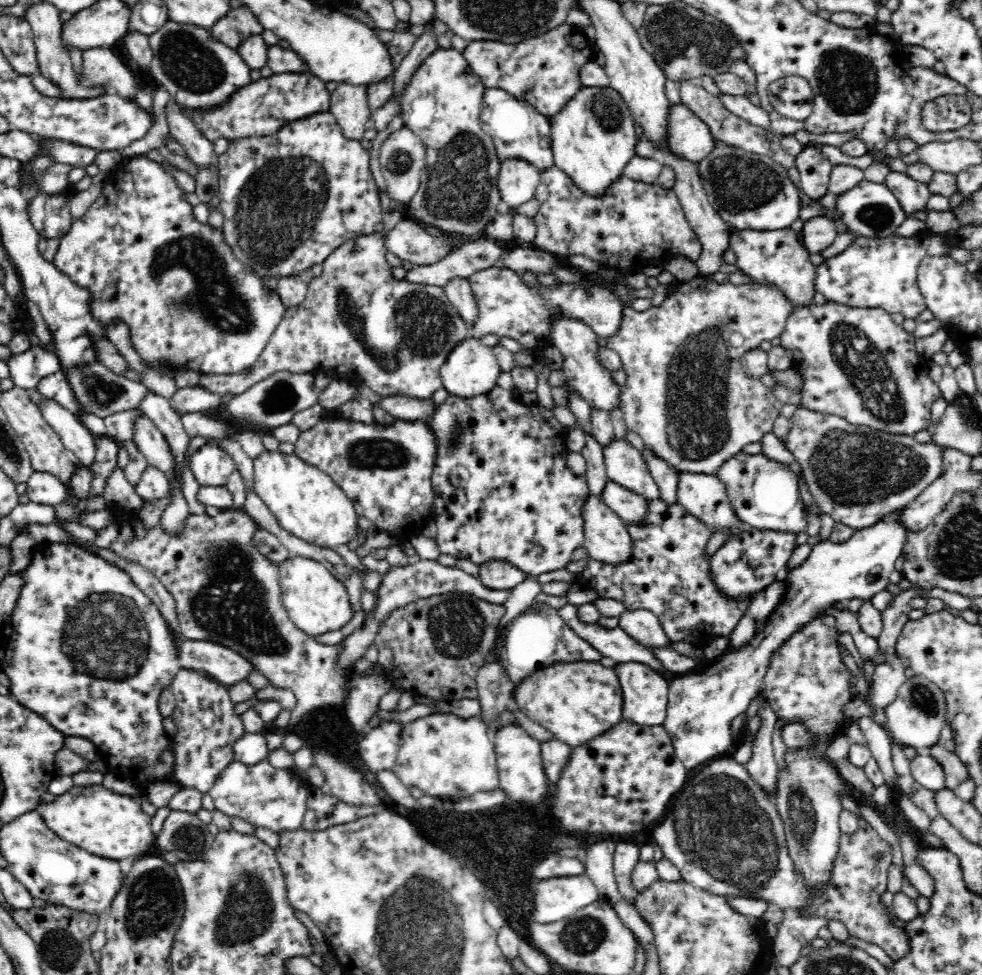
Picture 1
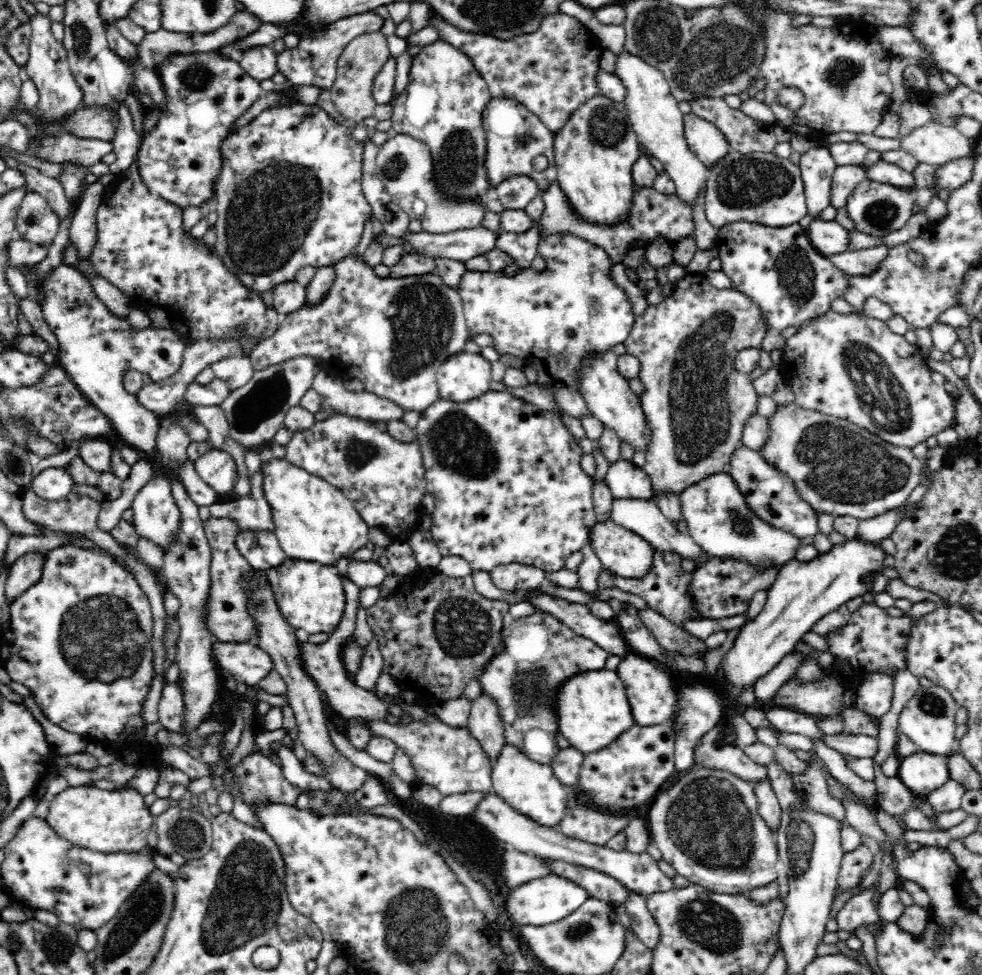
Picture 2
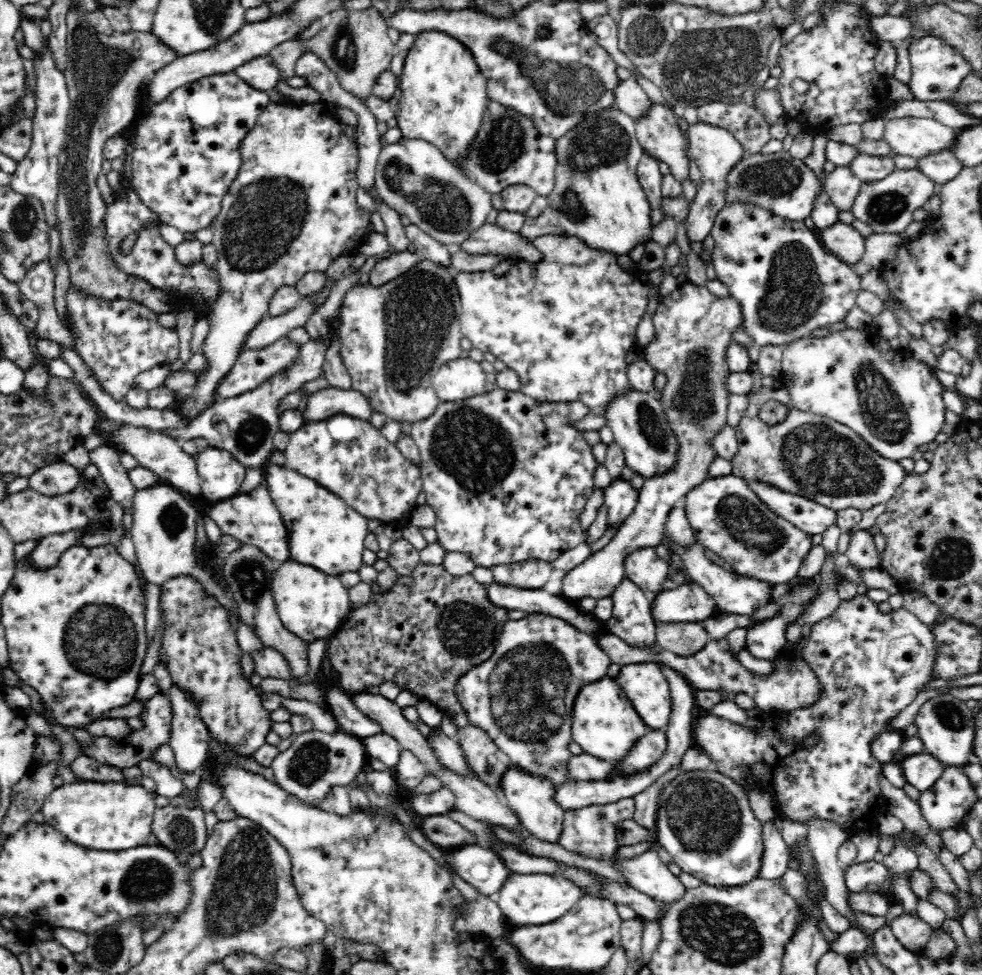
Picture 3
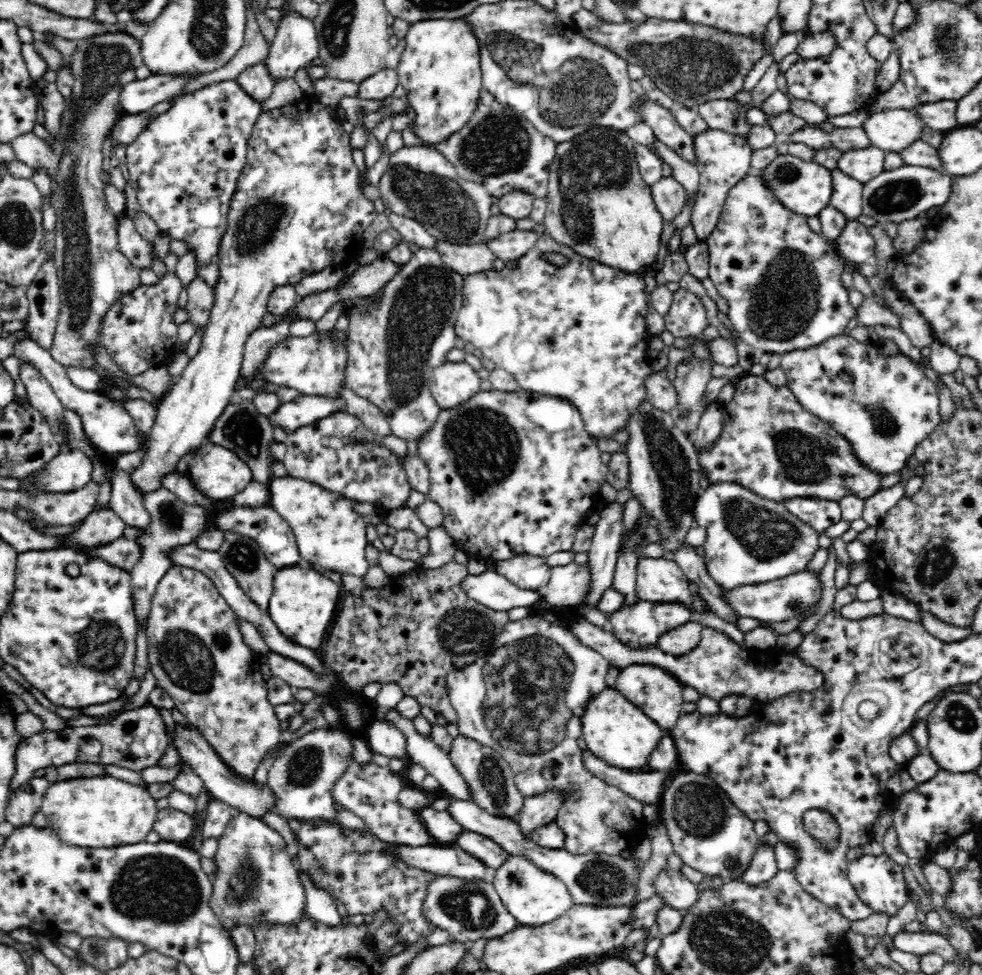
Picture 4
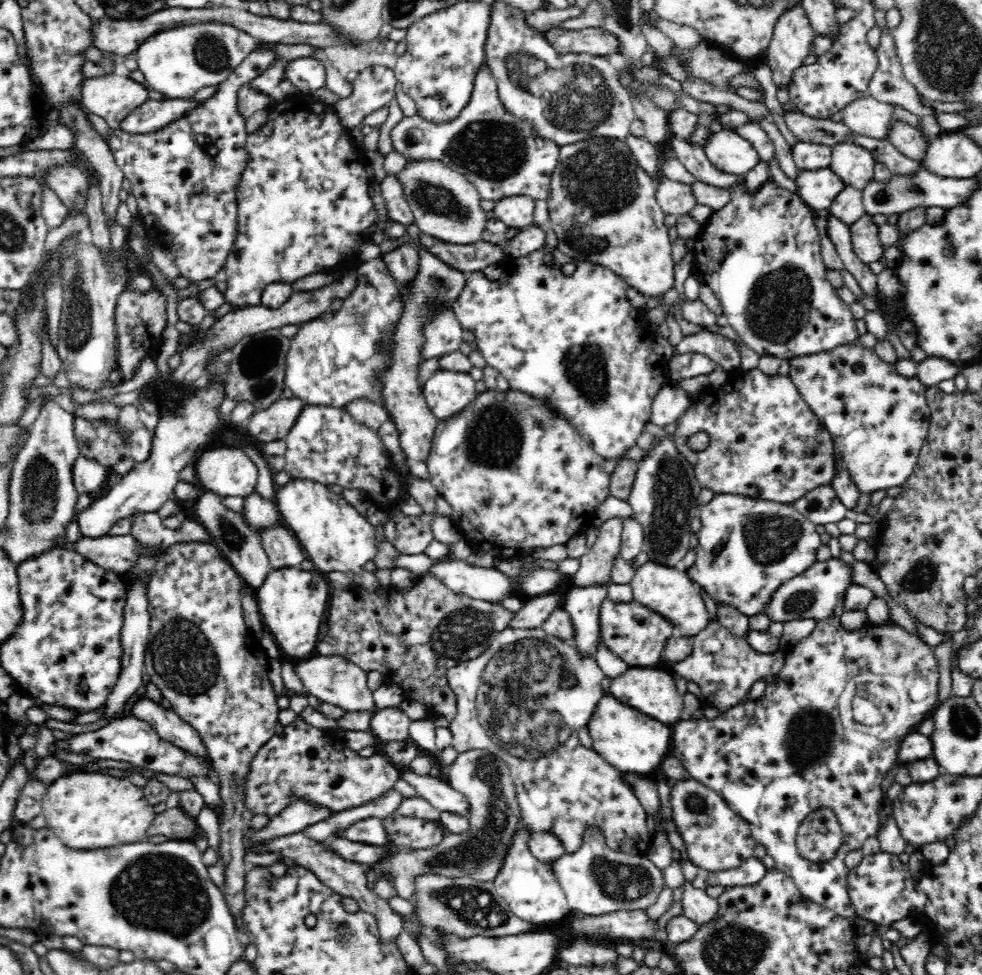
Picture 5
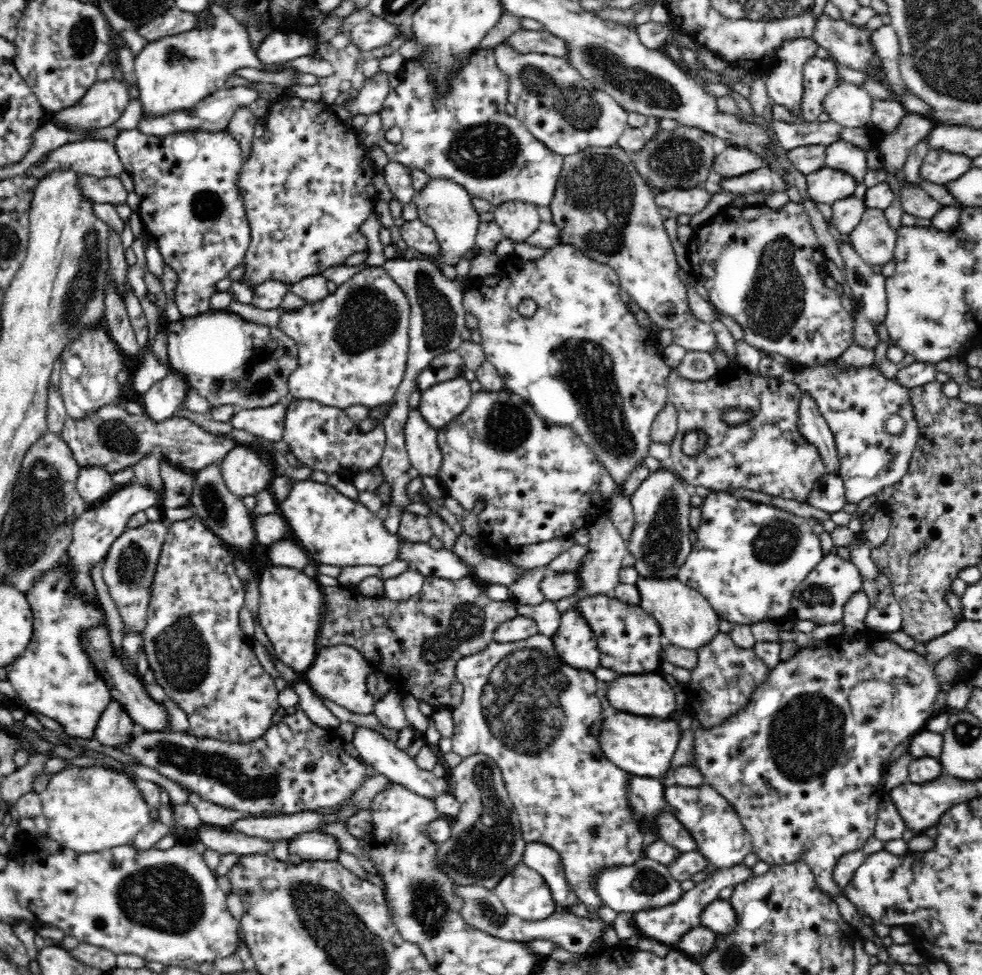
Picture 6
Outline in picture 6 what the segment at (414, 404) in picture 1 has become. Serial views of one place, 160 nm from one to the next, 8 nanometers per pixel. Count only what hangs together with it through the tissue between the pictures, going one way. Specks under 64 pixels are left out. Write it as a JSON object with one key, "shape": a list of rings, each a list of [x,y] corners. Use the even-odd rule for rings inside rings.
{"shape":[[[285,401],[267,408],[238,408],[231,422],[234,429],[246,431],[270,443],[278,443],[283,440],[286,412],[288,403]]]}

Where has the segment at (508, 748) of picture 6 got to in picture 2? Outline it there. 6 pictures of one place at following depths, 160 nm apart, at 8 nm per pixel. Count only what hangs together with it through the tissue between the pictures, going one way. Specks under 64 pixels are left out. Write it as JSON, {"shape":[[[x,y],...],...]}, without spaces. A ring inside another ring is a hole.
{"shape":[[[537,610],[535,613],[516,619],[508,619],[501,632],[500,656],[496,654],[487,671],[482,675],[483,692],[489,694],[497,703],[505,730],[505,739],[508,744],[516,746],[532,760],[540,764],[550,764],[554,758],[554,752],[560,749],[556,745],[556,713],[552,707],[552,700],[556,696],[556,689],[564,683],[569,676],[584,670],[602,670],[608,653],[591,640],[576,634],[569,626],[560,622],[548,612]],[[571,802],[556,828],[566,836],[604,845],[612,836],[623,831],[631,819],[630,813],[606,813]]]}

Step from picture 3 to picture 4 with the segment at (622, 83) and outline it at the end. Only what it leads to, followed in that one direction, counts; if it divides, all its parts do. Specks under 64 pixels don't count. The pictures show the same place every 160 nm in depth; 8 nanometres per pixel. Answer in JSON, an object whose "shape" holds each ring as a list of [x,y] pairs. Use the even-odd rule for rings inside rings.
{"shape":[[[636,87],[632,95],[631,106],[638,113],[638,122],[646,123],[652,128],[657,140],[670,146],[676,154],[679,154],[691,163],[696,162],[696,153],[694,153],[694,137],[685,131],[676,120],[672,109],[667,109],[658,105]]]}

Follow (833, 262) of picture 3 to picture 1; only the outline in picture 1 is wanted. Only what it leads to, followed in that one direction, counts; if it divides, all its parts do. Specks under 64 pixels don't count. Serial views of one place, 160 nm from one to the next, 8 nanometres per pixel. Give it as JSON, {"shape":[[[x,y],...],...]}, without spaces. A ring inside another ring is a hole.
{"shape":[[[730,228],[730,246],[737,256],[736,266],[752,276],[760,284],[773,284],[784,291],[789,302],[794,306],[812,305],[814,296],[814,266],[808,261],[809,252],[801,243],[799,233],[788,228],[770,229],[758,232],[752,229],[739,231]]]}

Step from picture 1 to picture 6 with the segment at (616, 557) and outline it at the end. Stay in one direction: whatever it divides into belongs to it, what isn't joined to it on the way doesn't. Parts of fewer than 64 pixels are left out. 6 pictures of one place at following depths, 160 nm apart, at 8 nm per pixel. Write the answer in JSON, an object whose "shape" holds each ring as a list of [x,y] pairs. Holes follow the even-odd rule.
{"shape":[[[638,576],[636,587],[640,593],[640,607],[658,621],[662,634],[670,639],[671,644],[696,651],[700,646],[708,644],[710,638],[718,631],[718,613],[700,592],[684,584],[677,576],[673,578]]]}

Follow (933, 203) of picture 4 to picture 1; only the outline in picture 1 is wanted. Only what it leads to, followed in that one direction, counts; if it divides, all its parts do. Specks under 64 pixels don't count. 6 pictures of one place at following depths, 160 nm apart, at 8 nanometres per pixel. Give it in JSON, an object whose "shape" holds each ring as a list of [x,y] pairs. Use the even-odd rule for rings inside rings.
{"shape":[[[864,179],[848,192],[838,194],[836,197],[836,213],[849,230],[859,236],[868,238],[892,236],[896,228],[907,218],[894,193],[884,183],[878,184]]]}

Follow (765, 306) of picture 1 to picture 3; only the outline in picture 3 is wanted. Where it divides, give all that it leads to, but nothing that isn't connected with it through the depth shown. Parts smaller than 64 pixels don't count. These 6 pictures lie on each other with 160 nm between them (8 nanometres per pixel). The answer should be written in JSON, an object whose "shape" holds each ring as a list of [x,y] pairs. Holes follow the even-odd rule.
{"shape":[[[689,280],[684,281],[678,285],[678,288],[665,297],[660,297],[659,304],[656,308],[656,312],[654,312],[652,316],[652,321],[654,325],[654,337],[651,341],[644,347],[640,348],[640,351],[643,354],[644,360],[648,361],[648,364],[652,366],[652,369],[656,371],[656,373],[662,373],[666,376],[667,382],[663,390],[657,394],[658,400],[660,405],[663,406],[664,413],[666,414],[667,422],[676,438],[678,444],[678,453],[676,456],[676,463],[672,466],[670,471],[663,473],[662,475],[653,475],[651,478],[646,479],[645,484],[639,490],[639,497],[632,514],[626,520],[623,520],[623,523],[619,526],[618,534],[614,536],[614,540],[610,542],[607,546],[600,548],[599,551],[596,551],[593,555],[588,557],[581,565],[576,566],[573,568],[572,571],[567,572],[566,576],[564,576],[564,580],[562,582],[562,590],[561,595],[564,596],[566,599],[571,600],[572,602],[579,602],[584,596],[590,596],[590,598],[608,598],[613,595],[613,592],[616,590],[616,587],[625,579],[624,574],[624,559],[626,556],[633,551],[636,551],[638,548],[642,549],[645,547],[658,547],[661,544],[661,539],[665,534],[665,524],[666,524],[666,516],[668,516],[668,512],[670,512],[670,508],[680,500],[685,494],[694,489],[696,486],[702,484],[707,479],[710,478],[709,476],[709,469],[711,467],[711,463],[718,457],[716,455],[716,451],[712,449],[712,440],[728,426],[728,410],[729,410],[729,396],[731,392],[726,390],[726,379],[731,372],[729,369],[728,363],[726,362],[726,349],[730,346],[730,343],[736,343],[732,339],[732,335],[734,331],[743,329],[743,314],[742,314],[742,307],[741,304],[733,297],[718,297],[712,293],[706,287],[706,285],[697,285],[696,283],[692,283]]]}

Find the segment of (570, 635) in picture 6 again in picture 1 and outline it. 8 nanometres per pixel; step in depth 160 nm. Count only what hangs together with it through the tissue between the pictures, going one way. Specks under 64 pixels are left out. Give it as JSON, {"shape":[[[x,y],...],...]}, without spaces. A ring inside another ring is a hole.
{"shape":[[[614,438],[612,443],[609,443],[603,448],[603,457],[605,468],[607,471],[607,478],[614,483],[626,487],[628,490],[642,495],[646,500],[654,500],[661,498],[661,492],[656,485],[656,481],[647,468],[647,463],[644,456],[634,446],[628,443],[625,439]]]}

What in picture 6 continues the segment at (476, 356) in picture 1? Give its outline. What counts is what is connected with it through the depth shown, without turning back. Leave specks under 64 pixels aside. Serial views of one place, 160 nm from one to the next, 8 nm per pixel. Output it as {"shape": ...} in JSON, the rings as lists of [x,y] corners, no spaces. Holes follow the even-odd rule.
{"shape":[[[465,377],[436,382],[421,392],[418,408],[424,421],[440,430],[468,408],[473,394]]]}

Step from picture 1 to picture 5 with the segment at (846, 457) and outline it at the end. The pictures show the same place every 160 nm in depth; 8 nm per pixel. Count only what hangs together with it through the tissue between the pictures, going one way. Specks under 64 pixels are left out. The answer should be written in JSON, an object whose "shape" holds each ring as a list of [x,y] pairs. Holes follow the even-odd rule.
{"shape":[[[741,368],[731,370],[728,373],[725,384],[717,387],[708,386],[702,389],[698,395],[692,396],[690,410],[688,410],[688,412],[684,414],[682,420],[680,420],[680,426],[678,426],[678,430],[674,432],[673,436],[674,441],[676,441],[676,447],[678,447],[678,452],[688,453],[689,451],[689,453],[691,453],[691,464],[701,488],[710,489],[715,494],[743,494],[760,500],[771,500],[772,502],[784,504],[793,503],[799,498],[802,498],[807,492],[814,490],[814,488],[820,488],[820,486],[832,486],[832,484],[834,484],[834,478],[836,478],[836,476],[838,476],[838,472],[840,472],[838,462],[843,461],[840,451],[838,451],[836,443],[834,443],[834,439],[832,439],[832,435],[828,433],[828,430],[824,427],[822,421],[814,415],[814,412],[809,408],[808,404],[804,402],[796,388],[796,385],[794,385],[790,380],[790,377],[778,374],[768,376],[758,368],[753,368],[749,371],[744,371]],[[700,432],[708,434],[708,437],[710,437],[710,443],[706,449],[692,452],[692,449],[689,449],[687,441],[693,435]]]}

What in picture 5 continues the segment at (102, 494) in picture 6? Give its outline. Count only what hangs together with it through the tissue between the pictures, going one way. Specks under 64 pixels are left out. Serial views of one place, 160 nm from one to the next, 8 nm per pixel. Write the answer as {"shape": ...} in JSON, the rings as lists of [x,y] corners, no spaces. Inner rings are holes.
{"shape":[[[79,454],[72,468],[74,487],[78,494],[96,495],[108,479],[110,468]]]}

